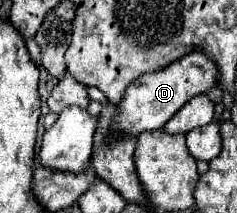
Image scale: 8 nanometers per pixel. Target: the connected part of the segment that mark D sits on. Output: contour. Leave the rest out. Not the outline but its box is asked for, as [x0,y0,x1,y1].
[109,51,217,137]

